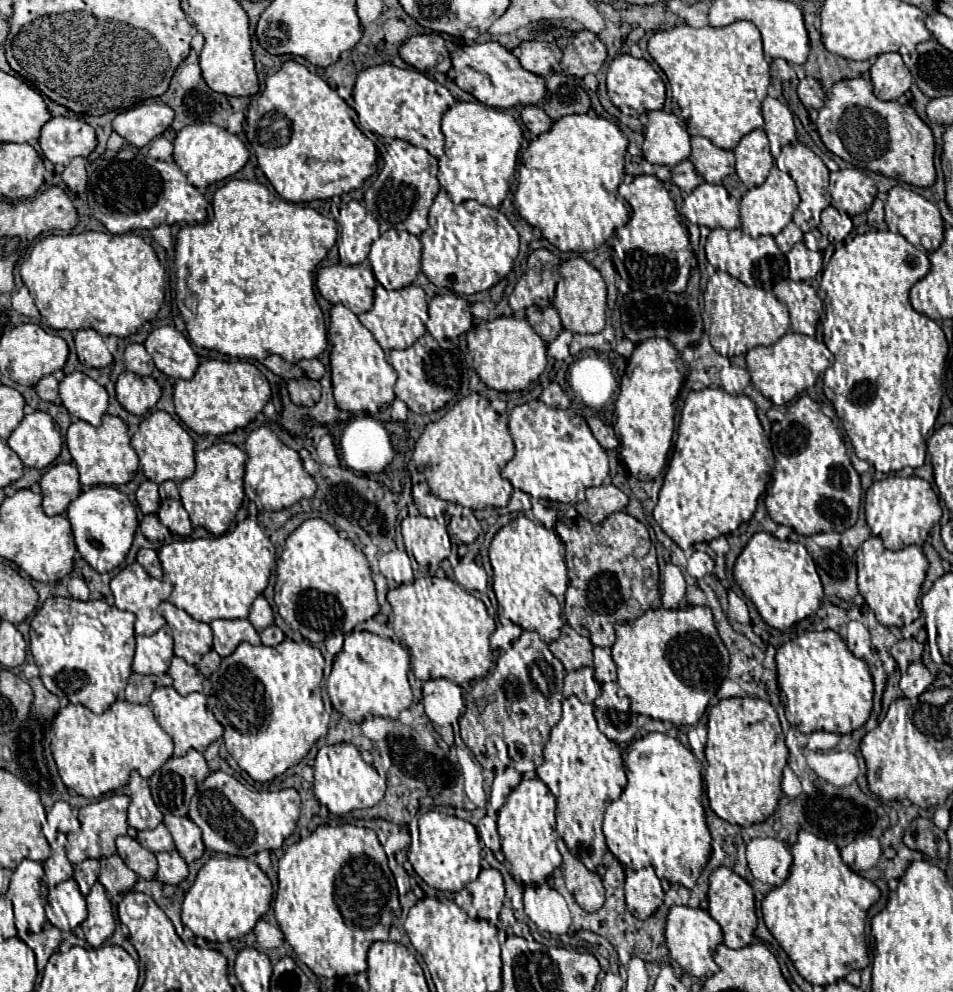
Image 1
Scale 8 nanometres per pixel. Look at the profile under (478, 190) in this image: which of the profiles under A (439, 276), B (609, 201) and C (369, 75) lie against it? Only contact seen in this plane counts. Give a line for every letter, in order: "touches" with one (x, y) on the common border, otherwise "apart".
A: touches (467, 200)
B: touches (518, 162)
C: touches (442, 132)

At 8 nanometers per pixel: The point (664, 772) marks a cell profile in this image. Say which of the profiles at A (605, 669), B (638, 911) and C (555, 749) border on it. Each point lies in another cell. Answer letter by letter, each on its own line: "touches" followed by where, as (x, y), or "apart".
A: apart
B: touches (643, 868)
C: touches (613, 801)

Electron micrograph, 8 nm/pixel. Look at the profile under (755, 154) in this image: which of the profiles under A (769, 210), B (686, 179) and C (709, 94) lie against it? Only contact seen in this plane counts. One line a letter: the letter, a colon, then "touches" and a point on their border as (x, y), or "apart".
A: touches (765, 177)
B: apart
C: touches (746, 134)

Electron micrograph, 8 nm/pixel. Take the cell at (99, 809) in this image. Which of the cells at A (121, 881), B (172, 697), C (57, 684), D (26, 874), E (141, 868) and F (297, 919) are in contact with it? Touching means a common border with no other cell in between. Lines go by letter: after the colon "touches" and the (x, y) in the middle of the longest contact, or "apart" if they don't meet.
A: touches (107, 856)
B: apart
C: apart
D: apart
E: touches (115, 841)
F: apart

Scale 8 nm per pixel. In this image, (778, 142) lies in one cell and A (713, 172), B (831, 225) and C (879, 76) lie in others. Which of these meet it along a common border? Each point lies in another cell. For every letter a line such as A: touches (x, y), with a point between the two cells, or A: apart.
A: apart
B: apart
C: apart

